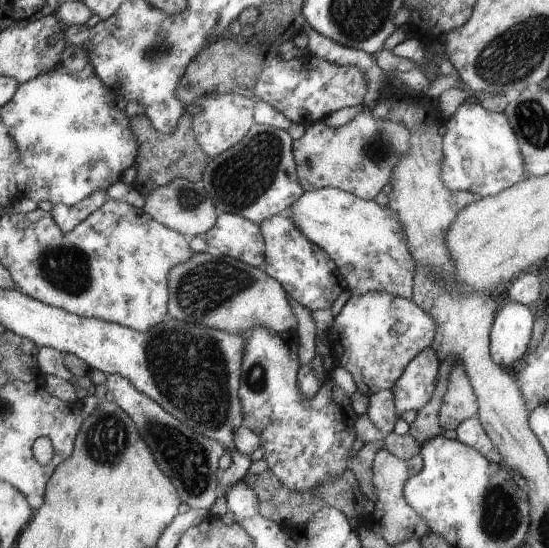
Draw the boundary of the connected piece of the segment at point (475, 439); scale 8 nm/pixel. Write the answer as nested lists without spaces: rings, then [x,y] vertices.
[[[475,416],[465,420],[455,430],[457,431],[457,440],[472,446],[473,449],[480,450],[490,462],[500,462],[499,452],[495,450],[495,443],[488,436],[488,432],[480,422],[479,417]]]

